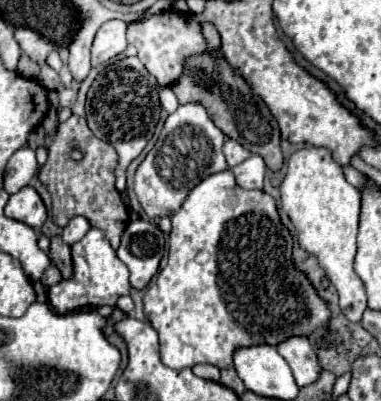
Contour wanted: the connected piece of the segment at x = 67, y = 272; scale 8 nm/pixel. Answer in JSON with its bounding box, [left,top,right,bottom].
[48,236,72,280]

